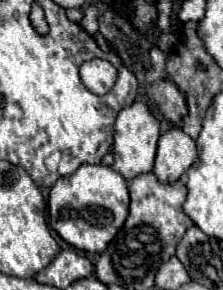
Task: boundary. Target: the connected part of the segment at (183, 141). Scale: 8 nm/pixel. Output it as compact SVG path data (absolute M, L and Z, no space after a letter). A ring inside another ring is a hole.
M172 127L158 139L158 151L152 173L160 183L178 181L186 169L198 159L196 143L180 127Z

